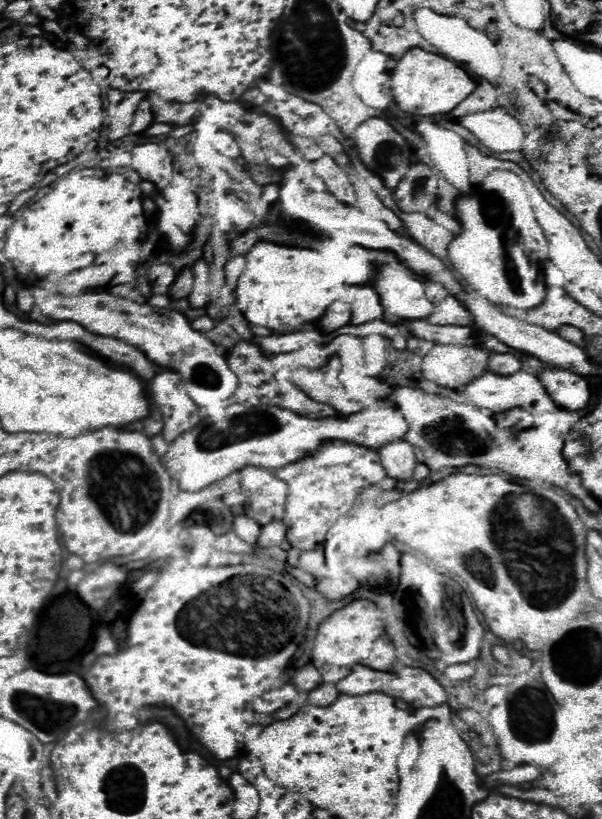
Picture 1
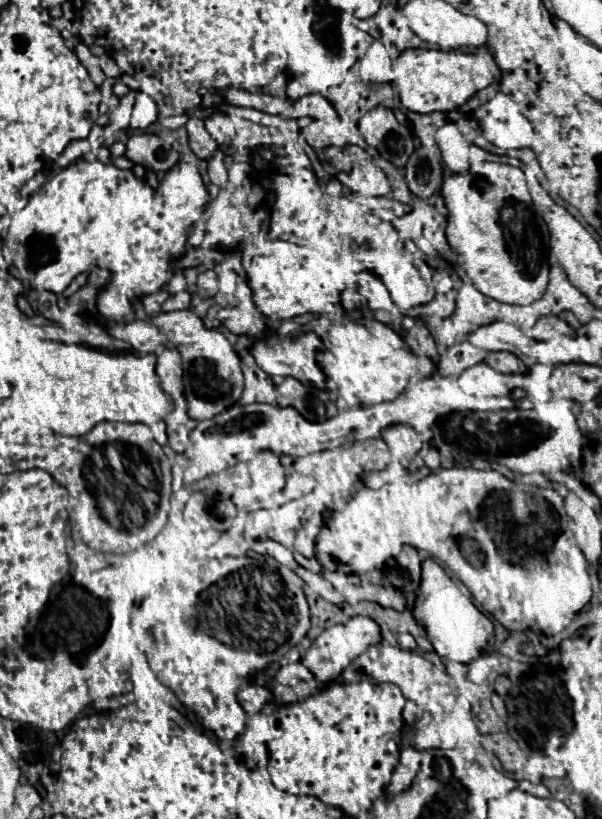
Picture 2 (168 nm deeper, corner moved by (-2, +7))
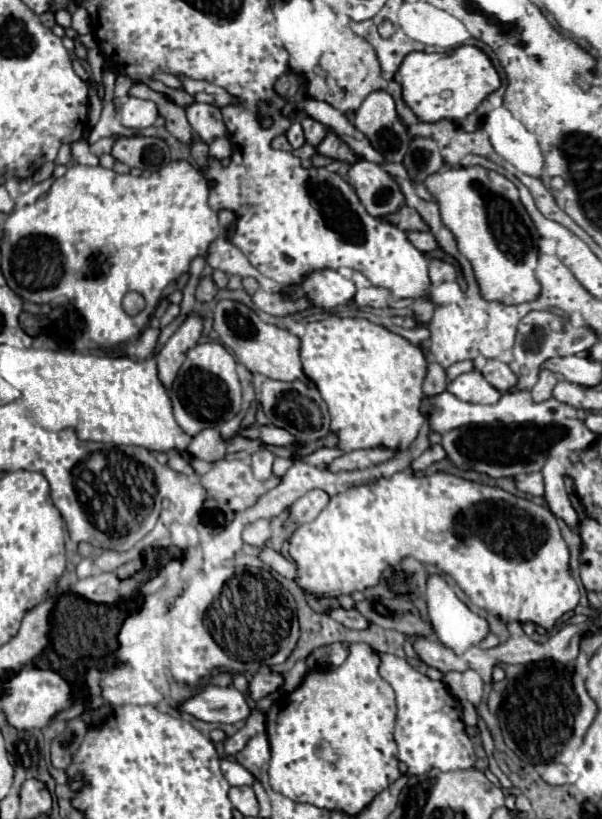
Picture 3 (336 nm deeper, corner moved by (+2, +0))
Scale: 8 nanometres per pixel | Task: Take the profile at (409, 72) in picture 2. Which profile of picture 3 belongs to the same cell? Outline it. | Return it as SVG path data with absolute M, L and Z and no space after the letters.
M460 45L446 53L414 51L402 61L396 79L402 85L404 101L416 117L426 123L436 123L440 119L464 119L502 83L490 57L476 45Z

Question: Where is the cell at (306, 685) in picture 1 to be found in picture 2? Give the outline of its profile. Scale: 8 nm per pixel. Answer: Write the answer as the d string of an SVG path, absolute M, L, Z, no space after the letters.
M288 662L282 666L282 670L278 672L276 680L284 686L296 686L298 682L304 682L304 680L314 680L312 672L302 666L302 662Z

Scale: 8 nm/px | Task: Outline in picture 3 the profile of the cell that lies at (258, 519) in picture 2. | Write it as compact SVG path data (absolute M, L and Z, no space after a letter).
M258 519L256 523L246 525L244 533L242 533L244 543L248 545L256 545L256 547L264 547L266 541L270 539L270 521L268 519Z

